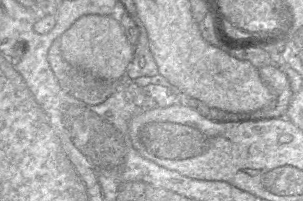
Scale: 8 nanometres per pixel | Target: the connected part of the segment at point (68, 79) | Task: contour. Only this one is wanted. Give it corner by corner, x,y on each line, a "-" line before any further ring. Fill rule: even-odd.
60,41
51,47
48,61
61,88
86,104
103,103
118,89
121,82
99,79
69,64
62,56

